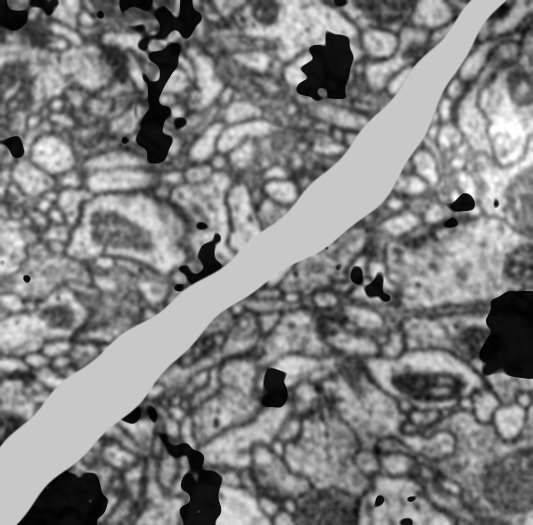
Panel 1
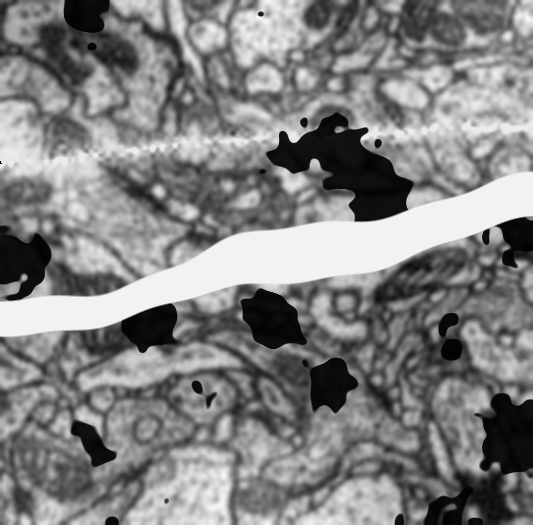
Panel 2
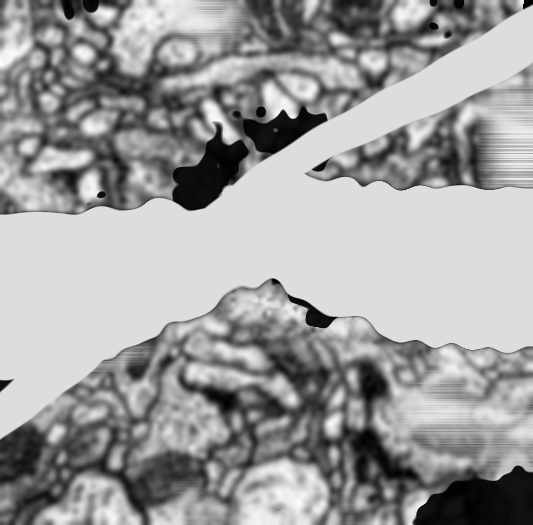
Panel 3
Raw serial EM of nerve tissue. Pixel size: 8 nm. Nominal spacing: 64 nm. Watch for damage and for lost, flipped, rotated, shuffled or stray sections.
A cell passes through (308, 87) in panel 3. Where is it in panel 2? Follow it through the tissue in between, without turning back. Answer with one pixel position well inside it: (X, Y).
(402, 92)

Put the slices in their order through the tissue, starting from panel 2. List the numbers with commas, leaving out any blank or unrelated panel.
2, 1, 3

